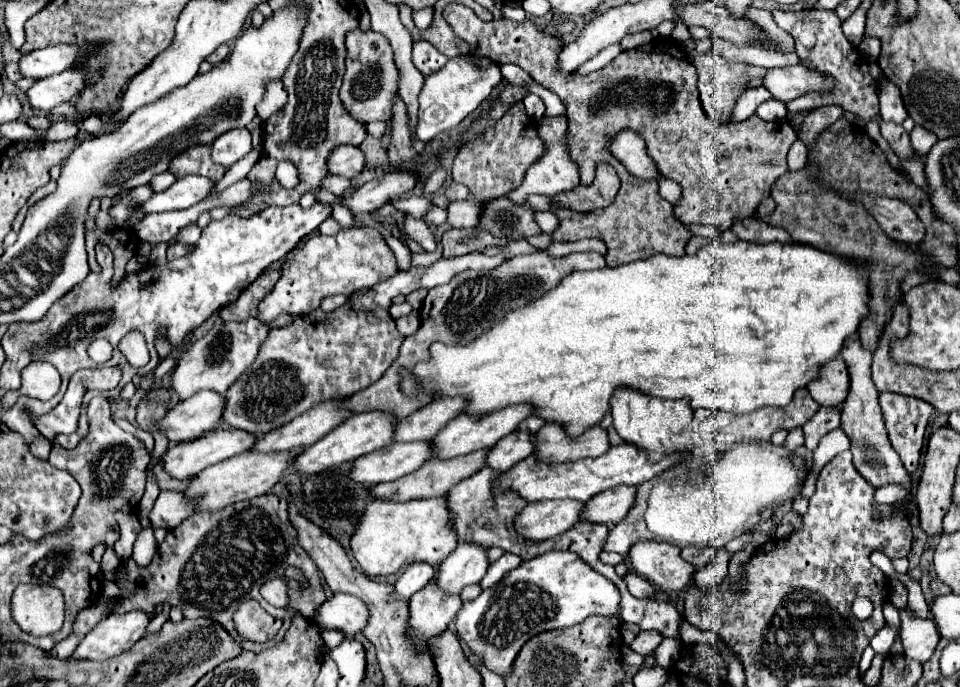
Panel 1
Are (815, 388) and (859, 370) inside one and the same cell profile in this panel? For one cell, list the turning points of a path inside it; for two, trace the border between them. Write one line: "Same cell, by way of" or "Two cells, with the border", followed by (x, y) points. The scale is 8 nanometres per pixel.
Two cells, with the border (840, 355), (845, 360), (845, 363), (848, 365), (848, 372), (850, 375), (849, 394), (846, 400), (844, 400), (844, 403), (840, 406)

